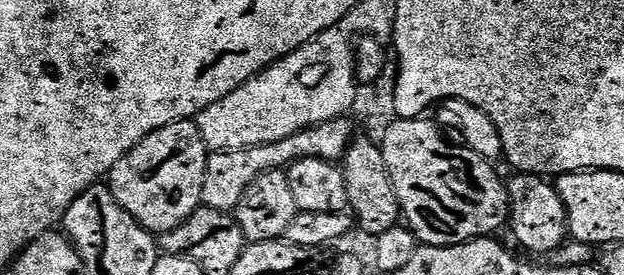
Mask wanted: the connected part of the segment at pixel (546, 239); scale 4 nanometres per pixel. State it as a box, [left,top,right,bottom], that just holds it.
[507,173,570,254]

